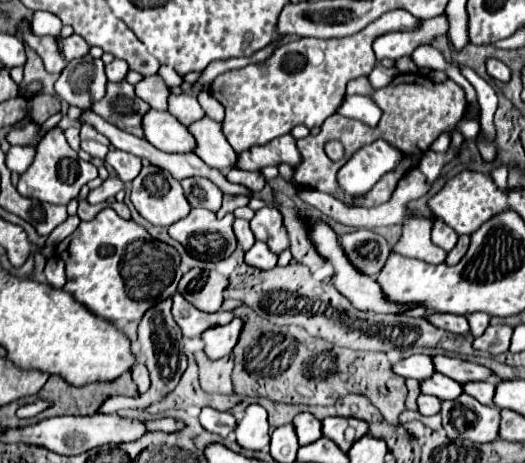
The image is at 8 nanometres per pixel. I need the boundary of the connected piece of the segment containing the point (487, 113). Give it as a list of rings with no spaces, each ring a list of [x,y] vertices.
[[[459,65],[459,69],[465,75],[465,79],[469,79],[469,83],[475,87],[475,91],[479,95],[479,107],[481,107],[481,119],[479,121],[481,121],[481,129],[483,129],[485,137],[489,141],[493,141],[493,137],[495,137],[493,113],[497,109],[497,95],[495,95],[493,87],[487,81],[483,81],[477,73],[473,73],[473,69],[469,69],[465,65]]]

